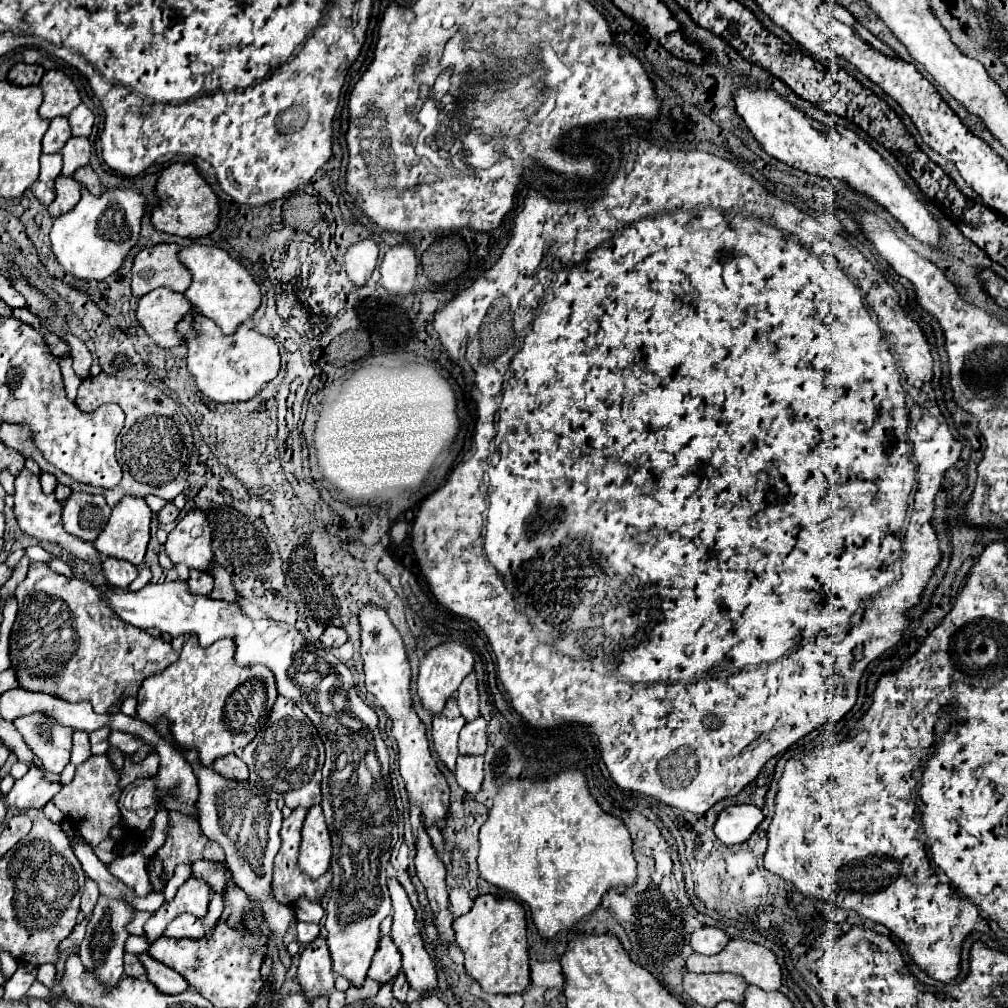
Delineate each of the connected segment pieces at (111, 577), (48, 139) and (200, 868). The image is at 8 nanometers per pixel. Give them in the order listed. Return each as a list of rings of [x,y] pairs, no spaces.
[[[103,558],[103,576],[113,586],[129,586],[137,578],[137,566],[119,562],[117,558]]]
[[[55,118],[43,138],[43,152],[59,152],[63,144],[71,138],[71,128],[67,118]]]
[[[199,860],[193,864],[193,876],[197,878],[203,878],[205,882],[211,884],[213,892],[223,892],[225,890],[225,884],[227,884],[227,874],[229,874],[229,868],[221,862],[205,862],[205,860]]]

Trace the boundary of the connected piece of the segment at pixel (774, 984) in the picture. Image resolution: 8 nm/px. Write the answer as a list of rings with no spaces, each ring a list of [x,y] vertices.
[[[733,938],[727,948],[715,956],[703,956],[703,954],[691,954],[687,958],[687,970],[689,972],[733,972],[733,974],[741,974],[749,984],[755,984],[763,990],[779,990],[781,982],[783,982],[783,974],[781,974],[781,966],[777,962],[777,956],[755,942],[747,942],[741,938]]]

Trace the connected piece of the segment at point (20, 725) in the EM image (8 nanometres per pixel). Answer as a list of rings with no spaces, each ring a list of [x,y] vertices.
[[[43,714],[43,720],[23,716],[13,724],[17,726],[19,734],[23,734],[23,740],[27,746],[31,746],[33,754],[39,756],[43,768],[61,774],[61,770],[69,764],[73,730],[55,722],[55,718],[47,718],[47,714]]]

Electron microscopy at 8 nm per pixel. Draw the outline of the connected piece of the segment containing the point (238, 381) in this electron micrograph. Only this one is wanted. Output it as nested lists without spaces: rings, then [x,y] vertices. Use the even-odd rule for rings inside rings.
[[[195,310],[179,322],[177,330],[183,338],[187,338],[187,368],[193,374],[197,388],[215,402],[251,400],[267,382],[277,376],[281,368],[277,344],[249,328],[249,324],[239,326],[233,336],[225,336],[215,322]]]

